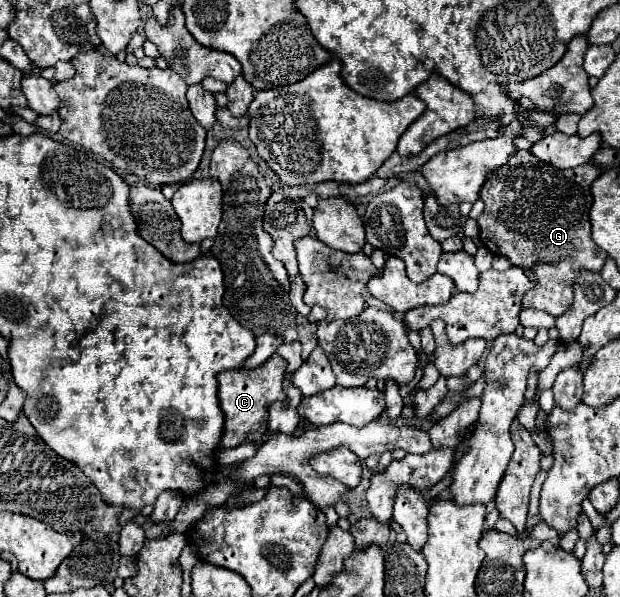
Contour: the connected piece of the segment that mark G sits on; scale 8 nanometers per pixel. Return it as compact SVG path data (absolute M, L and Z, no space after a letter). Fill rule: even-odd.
M519 151L501 169L493 171L481 189L485 211L477 219L481 243L507 257L513 265L535 271L539 283L523 297L523 307L541 309L555 317L565 313L573 301L573 279L577 271L601 271L603 251L591 239L591 183L601 169L587 163L577 169L553 169L533 157L531 151Z

